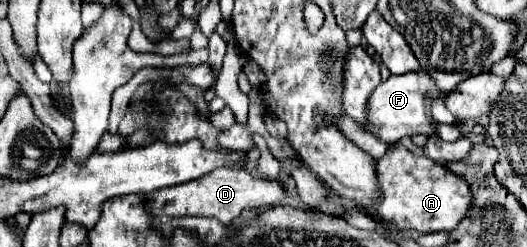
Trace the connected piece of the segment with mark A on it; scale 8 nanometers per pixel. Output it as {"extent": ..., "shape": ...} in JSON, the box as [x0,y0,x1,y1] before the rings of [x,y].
{"extent":[369,143,471,231],"shape":[[[397,143],[381,159],[377,159],[375,173],[381,197],[375,205],[371,205],[369,213],[401,231],[451,231],[463,217],[467,217],[467,207],[471,203],[469,185],[443,163],[431,161],[425,155],[417,157]]]}

